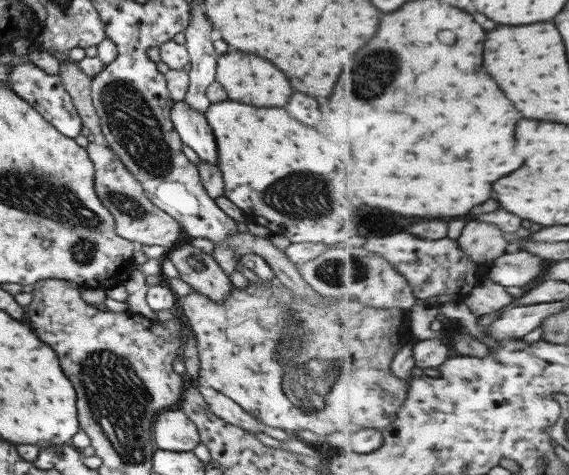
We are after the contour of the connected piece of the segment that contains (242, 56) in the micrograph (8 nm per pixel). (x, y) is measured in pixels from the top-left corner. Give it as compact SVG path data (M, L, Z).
M239 51L225 53L217 59L214 80L222 85L229 99L255 107L283 107L291 95L291 87L279 69L275 69L269 61L263 61L261 57Z

